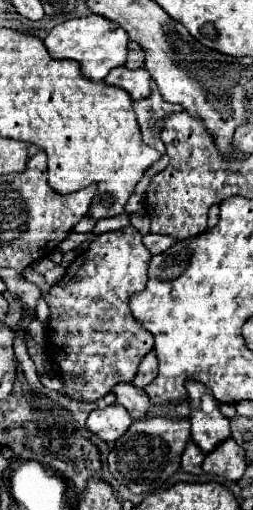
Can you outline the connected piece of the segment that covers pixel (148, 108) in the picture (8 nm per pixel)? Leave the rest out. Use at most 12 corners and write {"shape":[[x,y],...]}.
{"shape":[[152,81],[152,93],[134,101],[144,143],[164,153],[160,125],[182,105],[166,103]]}

